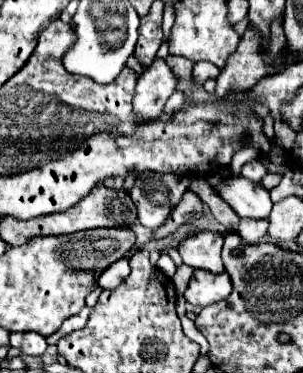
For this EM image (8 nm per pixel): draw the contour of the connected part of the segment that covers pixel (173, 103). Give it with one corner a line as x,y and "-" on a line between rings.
175,90
170,99
166,102
164,113
172,115
178,112
184,106
186,96
182,91

